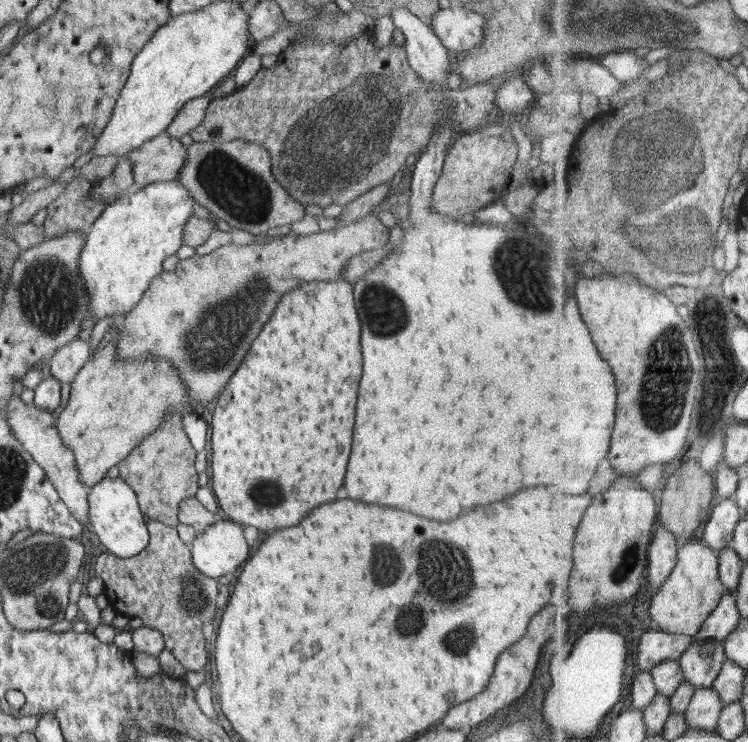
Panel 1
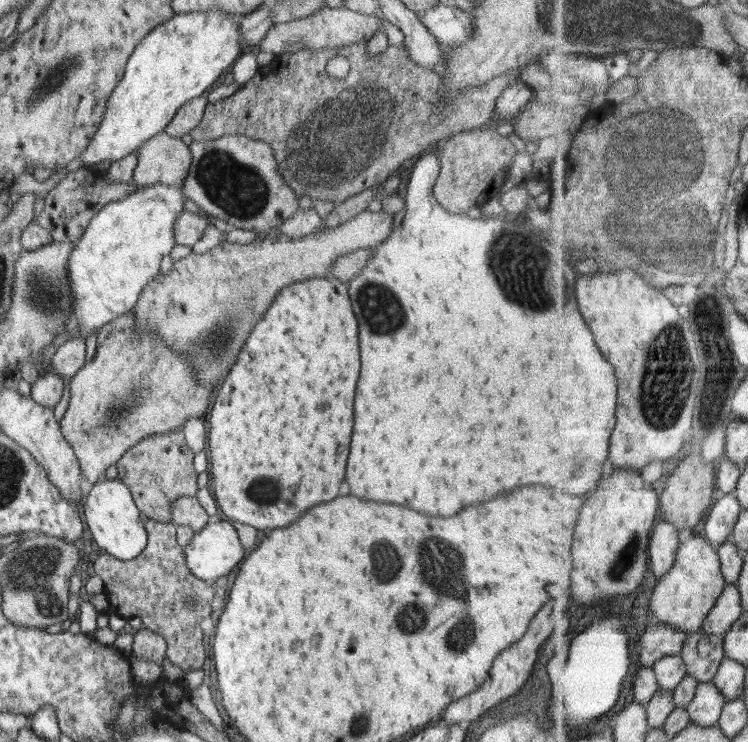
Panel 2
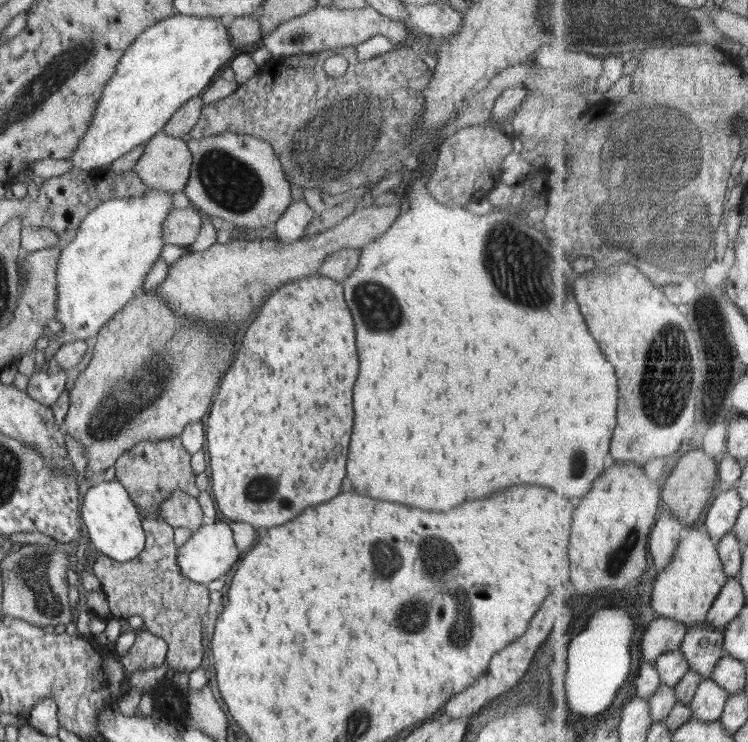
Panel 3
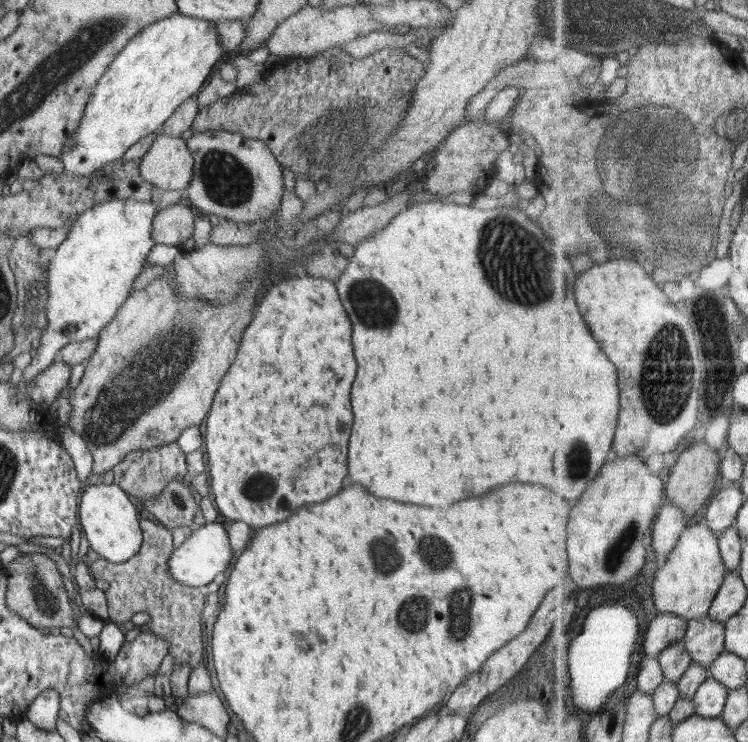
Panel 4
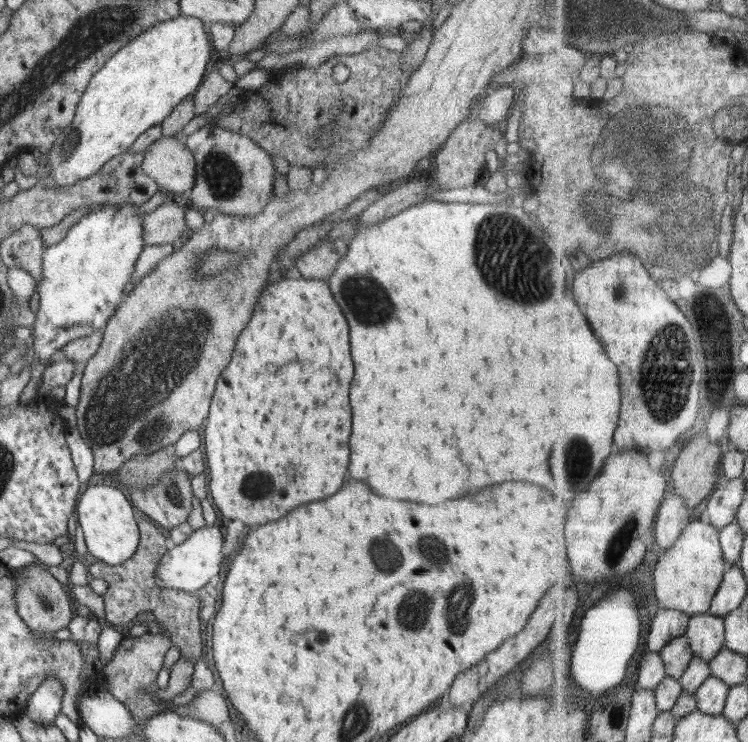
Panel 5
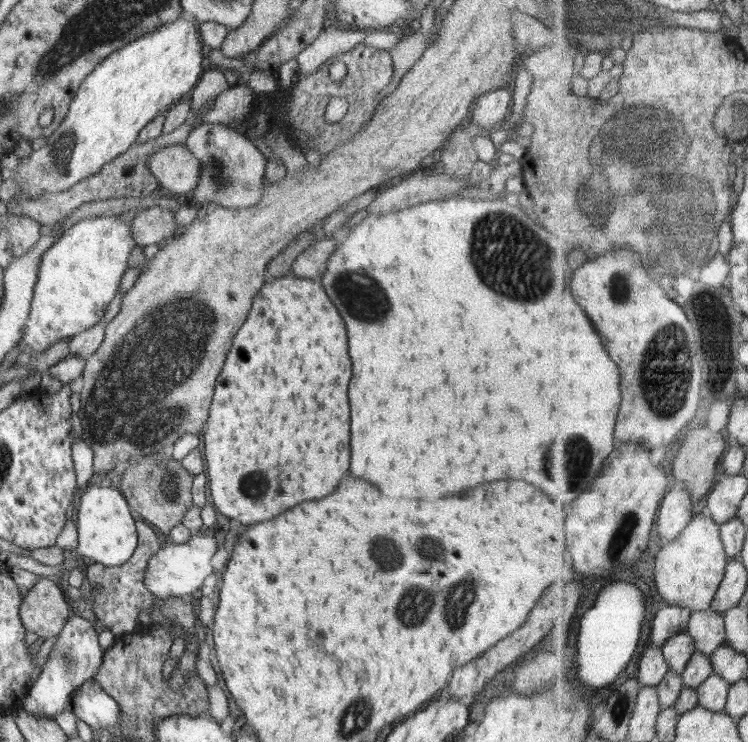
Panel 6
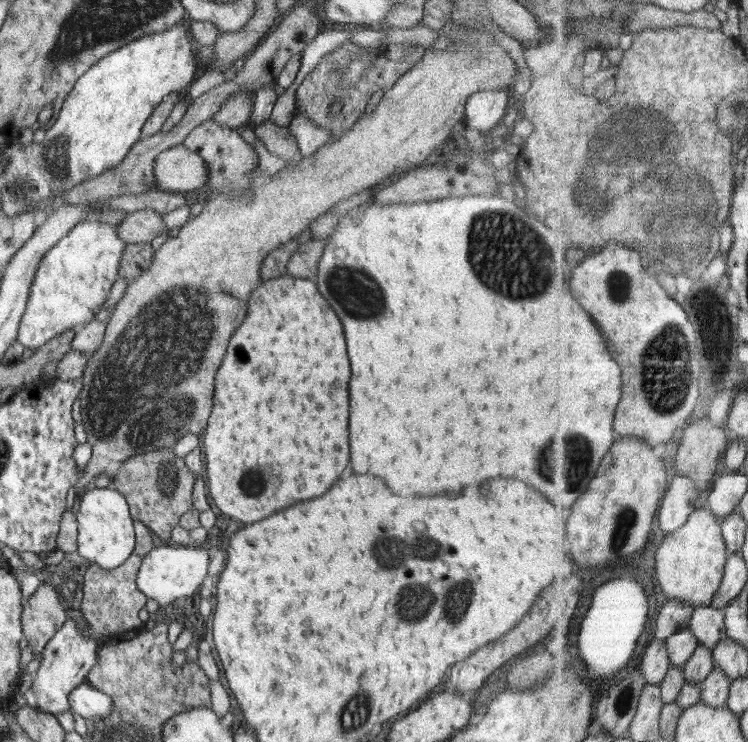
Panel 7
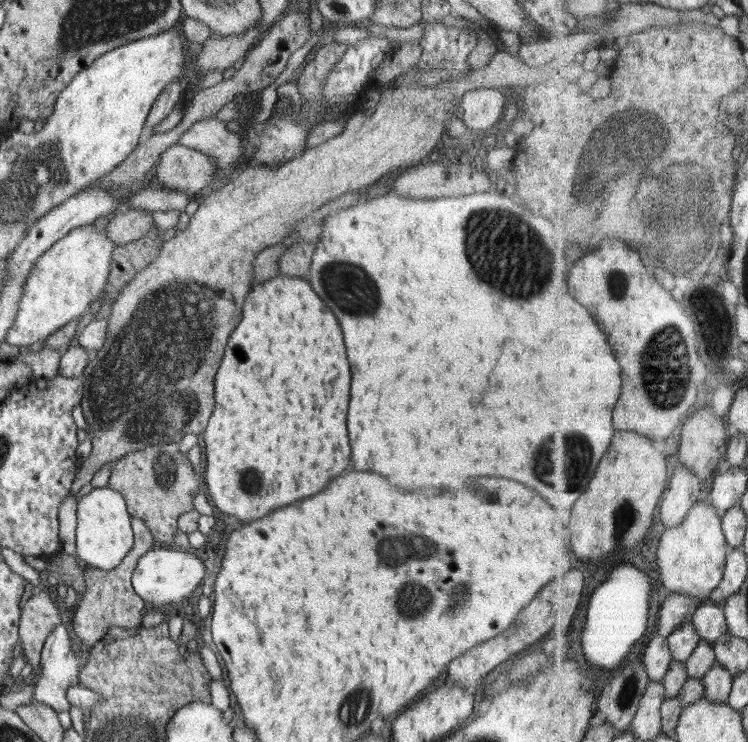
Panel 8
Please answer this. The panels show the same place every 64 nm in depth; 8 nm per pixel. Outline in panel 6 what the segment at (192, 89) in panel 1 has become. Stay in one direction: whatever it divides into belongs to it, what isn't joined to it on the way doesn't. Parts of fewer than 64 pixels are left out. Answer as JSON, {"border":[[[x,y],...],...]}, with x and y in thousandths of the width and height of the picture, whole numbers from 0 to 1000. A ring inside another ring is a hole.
{"border":[[[238,23],[238,27],[219,32],[211,40],[193,46],[191,50],[154,67],[127,89],[112,111],[108,111],[87,160],[64,185],[63,194],[48,204],[44,202],[37,214],[25,214],[19,239],[19,265],[25,261],[39,261],[44,267],[51,267],[52,260],[78,261],[110,241],[134,233],[150,214],[166,208],[183,191],[186,178],[195,168],[251,131],[270,100],[273,59],[265,43],[265,32],[259,26]]]}

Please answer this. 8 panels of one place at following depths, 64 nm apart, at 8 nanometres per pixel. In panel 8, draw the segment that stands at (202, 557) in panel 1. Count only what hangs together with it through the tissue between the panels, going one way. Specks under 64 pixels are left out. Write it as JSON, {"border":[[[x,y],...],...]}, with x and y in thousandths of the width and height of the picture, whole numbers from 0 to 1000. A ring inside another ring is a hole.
{"border":[[[222,736],[215,740],[201,740],[184,753],[178,768],[175,786],[179,795],[206,818],[222,818],[227,814],[246,811],[270,784],[275,763],[265,748],[246,740]]]}

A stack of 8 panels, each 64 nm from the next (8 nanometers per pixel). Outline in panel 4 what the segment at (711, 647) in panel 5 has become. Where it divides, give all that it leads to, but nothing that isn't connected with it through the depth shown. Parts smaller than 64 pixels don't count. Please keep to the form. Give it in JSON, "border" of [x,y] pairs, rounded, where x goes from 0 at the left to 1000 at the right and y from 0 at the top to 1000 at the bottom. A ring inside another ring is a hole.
{"border":[[[949,830],[925,834],[916,865],[928,889],[951,903],[957,889],[975,879],[972,840]]]}

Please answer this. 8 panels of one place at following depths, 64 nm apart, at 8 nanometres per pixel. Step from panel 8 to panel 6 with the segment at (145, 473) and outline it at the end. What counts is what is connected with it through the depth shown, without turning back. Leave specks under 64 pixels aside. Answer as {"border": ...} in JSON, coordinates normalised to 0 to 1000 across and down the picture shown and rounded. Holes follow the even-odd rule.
{"border":[[[202,611],[175,621],[166,635],[160,660],[179,695],[206,706],[225,725],[226,717],[245,704],[246,694],[259,681],[255,659],[258,646],[259,642],[243,628],[242,621],[231,616],[217,619]]]}

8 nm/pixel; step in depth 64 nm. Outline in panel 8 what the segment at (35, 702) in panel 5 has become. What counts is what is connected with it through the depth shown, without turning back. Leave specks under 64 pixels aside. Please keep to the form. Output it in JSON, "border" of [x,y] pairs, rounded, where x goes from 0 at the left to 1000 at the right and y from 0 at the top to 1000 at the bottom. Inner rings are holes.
{"border":[[[79,841],[59,865],[55,891],[51,895],[55,903],[43,935],[43,945],[55,946],[75,960],[91,958],[95,949],[91,946],[88,931],[92,925],[106,919],[107,904],[119,894],[120,880],[120,875],[104,876],[88,842]]]}

